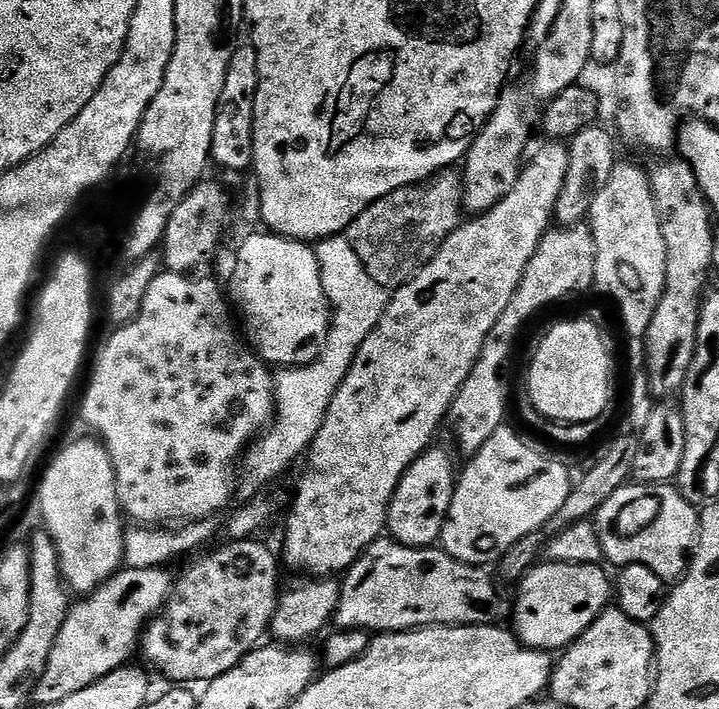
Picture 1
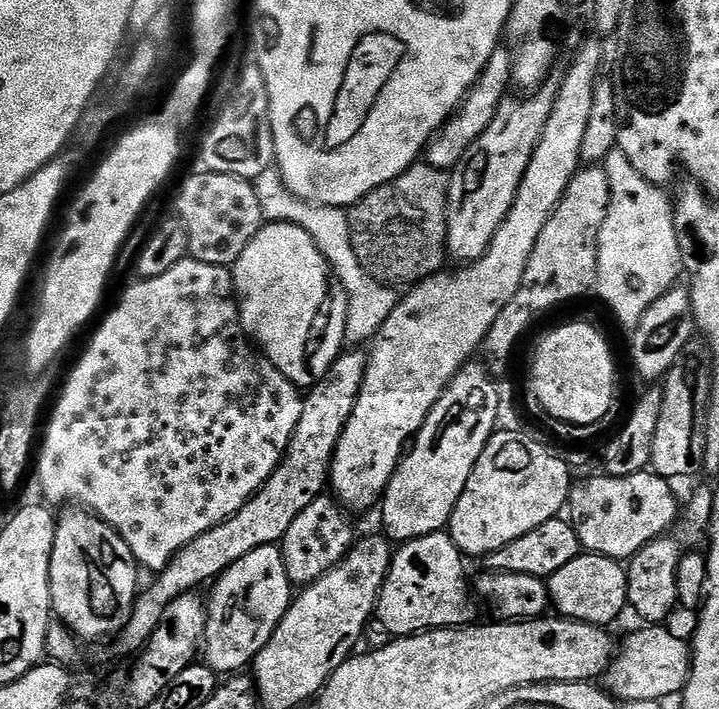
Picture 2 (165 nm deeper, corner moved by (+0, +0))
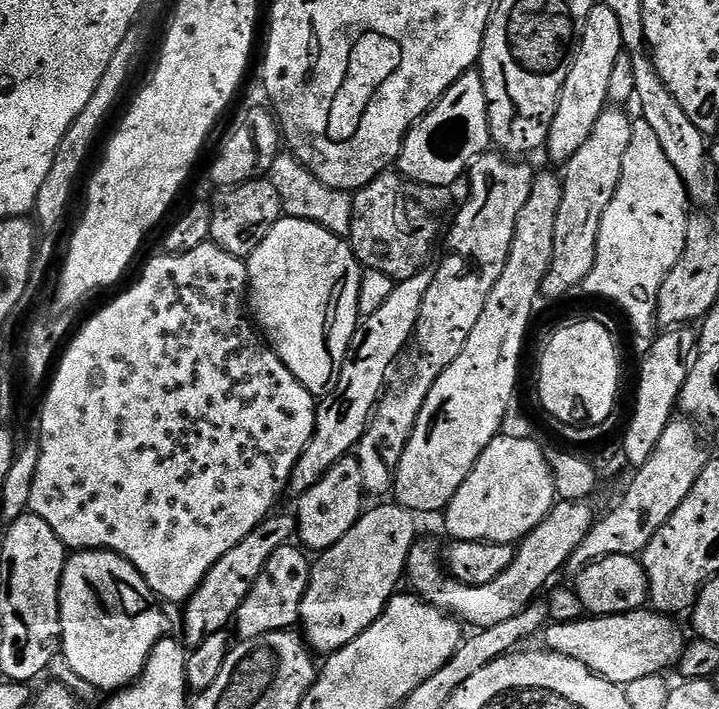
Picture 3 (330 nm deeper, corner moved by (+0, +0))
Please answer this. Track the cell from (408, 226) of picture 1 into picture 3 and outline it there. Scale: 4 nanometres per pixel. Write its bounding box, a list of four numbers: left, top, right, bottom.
[350,170,453,282]

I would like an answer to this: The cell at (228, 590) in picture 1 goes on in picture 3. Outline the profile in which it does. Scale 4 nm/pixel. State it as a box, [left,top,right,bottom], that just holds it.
[234,542,310,640]

